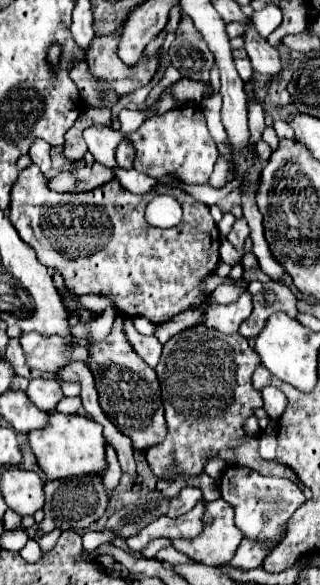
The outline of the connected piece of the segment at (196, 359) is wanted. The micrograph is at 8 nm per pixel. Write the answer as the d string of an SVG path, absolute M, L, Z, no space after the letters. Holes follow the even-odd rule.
M195 325L191 329L185 329L179 335L171 337L163 345L163 355L161 355L161 361L159 361L155 371L157 371L159 383L161 383L161 397L163 397L163 407L165 407L165 419L167 419L169 433L167 433L163 443L147 449L147 463L159 479L175 479L181 473L189 475L189 477L199 475L203 471L203 465L205 465L207 457L215 455L215 453L221 453L223 459L235 459L237 457L239 465L245 465L245 467L249 467L249 469L253 469L261 475L285 477L285 479L291 479L291 481L299 481L297 475L291 469L287 469L285 465L279 465L277 461L263 461L257 453L257 441L247 437L245 431L243 431L243 423L245 423L247 417L253 415L253 409L263 407L261 393L257 393L251 385L251 375L253 375L255 367L261 363L253 345L255 345L255 341L251 343L251 339L245 339L239 333L225 335L225 333L207 329L205 325ZM237 437L247 437L247 443L243 447L235 449L235 451L225 449L225 445L231 439L237 439Z

